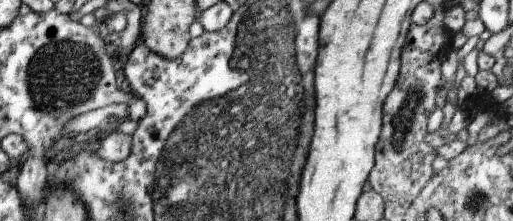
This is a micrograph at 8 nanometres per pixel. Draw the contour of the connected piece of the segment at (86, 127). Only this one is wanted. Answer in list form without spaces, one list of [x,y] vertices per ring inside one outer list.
[[[116,104],[106,105],[106,107],[100,107],[99,109],[94,109],[86,113],[80,113],[78,117],[74,117],[70,121],[69,125],[64,127],[64,133],[62,135],[72,135],[85,133],[88,136],[96,132],[106,121],[106,119],[112,115],[118,118],[128,117],[128,109],[126,109],[126,104]]]

